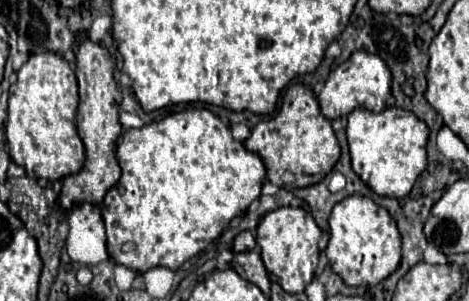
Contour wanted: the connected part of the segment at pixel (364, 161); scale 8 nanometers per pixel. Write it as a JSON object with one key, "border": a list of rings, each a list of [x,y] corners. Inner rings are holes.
{"border":[[[385,108],[379,114],[353,110],[347,120],[347,142],[355,174],[379,196],[405,198],[419,174],[427,168],[425,144],[429,130],[425,122],[403,108]]]}

